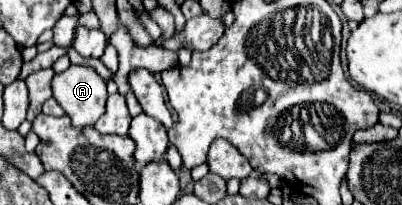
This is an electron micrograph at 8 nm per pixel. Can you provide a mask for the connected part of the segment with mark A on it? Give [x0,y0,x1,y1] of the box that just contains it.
[52,65,106,127]

